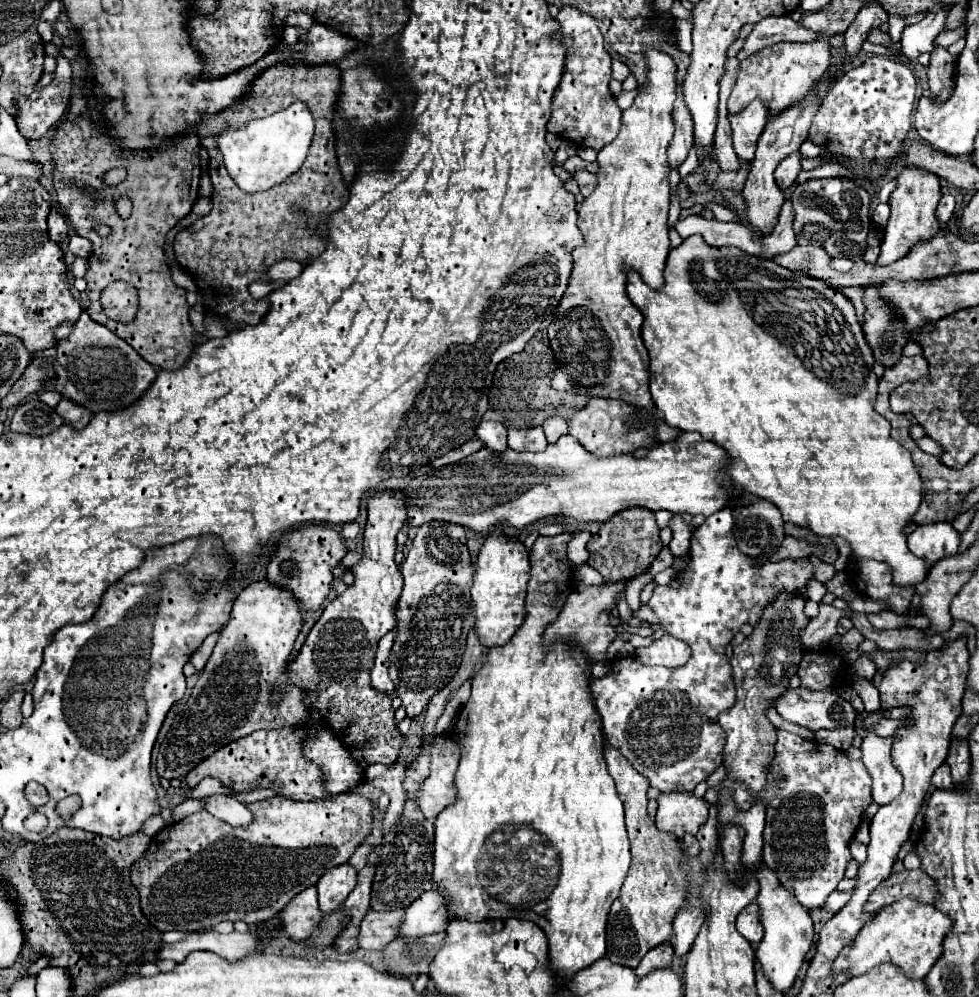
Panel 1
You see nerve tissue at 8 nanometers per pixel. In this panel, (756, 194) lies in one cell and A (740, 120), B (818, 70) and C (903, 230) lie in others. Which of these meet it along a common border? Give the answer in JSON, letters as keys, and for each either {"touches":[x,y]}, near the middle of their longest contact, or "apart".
{"A":{"touches":[759,138]},"B":{"touches":[805,94]},"C":"apart"}

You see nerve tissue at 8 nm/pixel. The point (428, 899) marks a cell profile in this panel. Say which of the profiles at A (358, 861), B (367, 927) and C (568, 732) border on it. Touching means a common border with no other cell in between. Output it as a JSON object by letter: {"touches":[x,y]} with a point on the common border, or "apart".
{"A":"apart","B":{"touches":[402,923]},"C":{"touches":[445,897]}}

